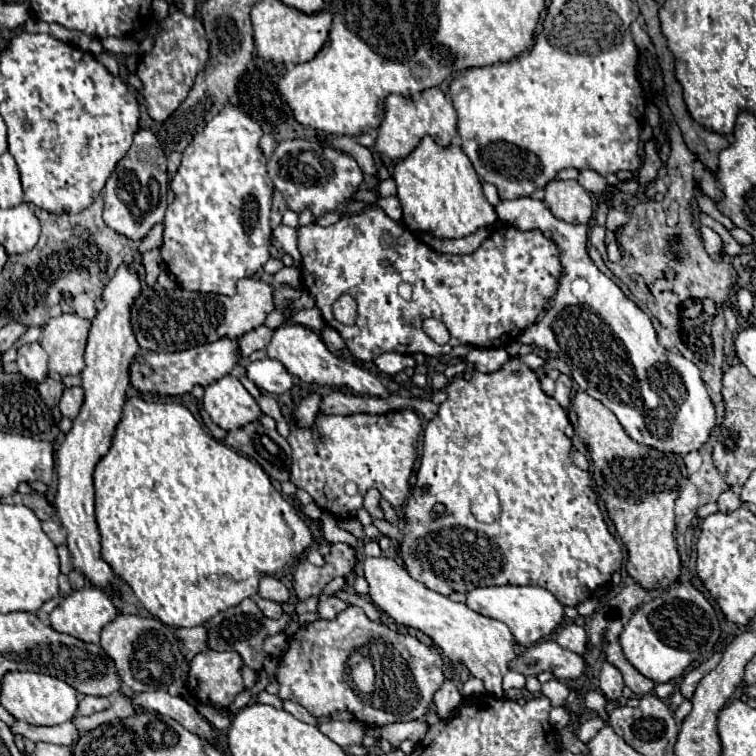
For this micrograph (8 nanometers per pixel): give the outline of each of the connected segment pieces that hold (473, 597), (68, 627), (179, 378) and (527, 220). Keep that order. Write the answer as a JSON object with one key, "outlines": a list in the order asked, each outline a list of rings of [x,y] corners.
{"outlines":[[[[494,585],[494,587],[478,587],[466,593],[466,605],[486,617],[498,619],[512,629],[516,643],[520,645],[534,645],[540,639],[550,637],[558,625],[564,621],[564,605],[556,601],[552,593],[540,587],[522,587],[522,585]]],[[[86,585],[66,595],[64,601],[54,607],[50,613],[50,627],[86,643],[98,643],[102,627],[116,615],[118,611],[112,599],[104,591]]],[[[222,337],[214,343],[204,343],[196,345],[186,351],[176,351],[176,353],[152,353],[146,351],[144,355],[138,353],[132,367],[130,367],[130,383],[138,391],[152,391],[160,395],[182,395],[192,391],[194,385],[210,385],[212,381],[218,381],[220,377],[228,375],[236,365],[240,363],[240,351],[238,343]]],[[[530,197],[500,201],[500,205],[496,205],[496,213],[500,221],[510,223],[520,231],[536,227],[546,237],[556,241],[564,265],[564,275],[560,279],[556,295],[552,297],[552,309],[546,311],[546,317],[542,321],[534,323],[520,335],[520,343],[538,345],[540,349],[554,351],[560,359],[564,359],[572,367],[572,379],[578,383],[578,387],[586,389],[590,397],[602,401],[618,417],[620,425],[634,441],[676,455],[700,451],[702,445],[708,441],[712,429],[716,427],[716,409],[704,381],[700,379],[700,369],[692,361],[684,359],[680,353],[666,351],[658,343],[656,331],[648,315],[642,309],[638,309],[636,303],[626,299],[612,279],[598,271],[598,267],[592,263],[586,251],[586,227],[568,225],[552,217],[544,201],[536,201]]]]}

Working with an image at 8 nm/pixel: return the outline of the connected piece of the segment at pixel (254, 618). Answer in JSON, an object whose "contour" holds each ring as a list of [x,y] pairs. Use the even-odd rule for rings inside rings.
{"contour":[[[244,599],[240,605],[224,611],[224,613],[218,613],[216,617],[212,617],[208,623],[206,623],[206,629],[208,629],[208,645],[210,649],[214,651],[238,651],[244,659],[244,665],[252,667],[254,671],[262,671],[262,663],[264,663],[264,649],[262,649],[262,643],[266,637],[270,635],[276,635],[280,631],[284,631],[284,621],[276,621],[276,619],[268,619],[260,609],[258,605],[252,601],[252,599]]]}

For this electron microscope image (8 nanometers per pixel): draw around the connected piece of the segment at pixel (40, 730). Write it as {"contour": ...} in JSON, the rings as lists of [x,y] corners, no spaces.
{"contour":[[[14,721],[12,733],[22,735],[22,737],[34,741],[34,743],[46,741],[46,743],[60,743],[60,745],[72,745],[78,737],[78,731],[72,725],[72,721],[62,723],[62,725],[54,725],[54,727],[36,727],[36,725],[30,725],[30,723]]]}

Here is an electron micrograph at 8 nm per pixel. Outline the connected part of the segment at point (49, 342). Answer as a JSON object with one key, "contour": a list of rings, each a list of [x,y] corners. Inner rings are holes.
{"contour":[[[62,313],[44,325],[40,345],[50,355],[50,371],[58,373],[60,377],[82,373],[88,329],[90,321],[78,317],[76,313]]]}

